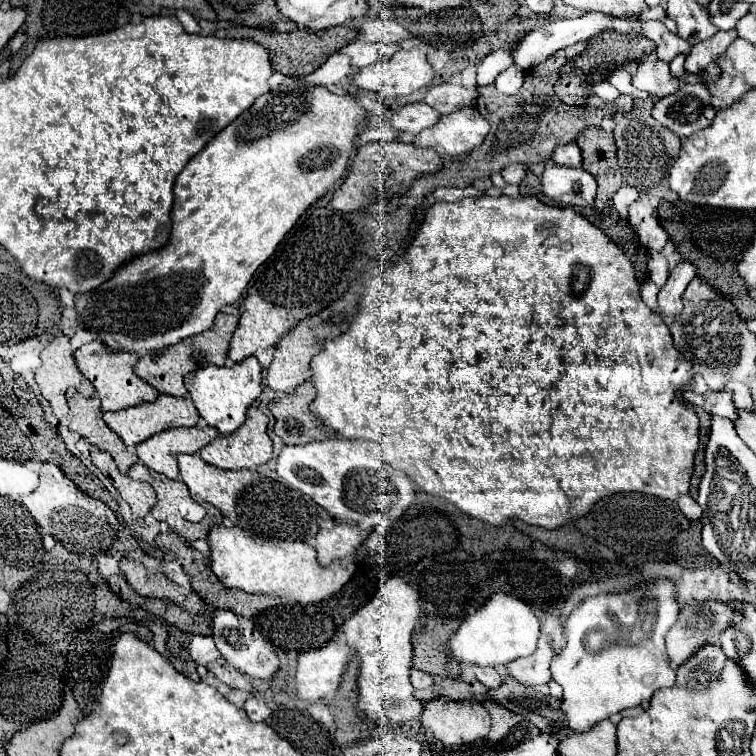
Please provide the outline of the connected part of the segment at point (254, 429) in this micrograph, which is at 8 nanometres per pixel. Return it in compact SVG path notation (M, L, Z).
M255 405L247 411L247 419L245 423L239 427L239 431L231 433L231 435L219 435L213 443L205 445L199 455L201 459L205 459L209 465L215 465L219 469L249 469L255 471L259 465L267 463L273 455L273 447L271 447L271 439L267 435L267 425L269 419L265 413L261 413Z

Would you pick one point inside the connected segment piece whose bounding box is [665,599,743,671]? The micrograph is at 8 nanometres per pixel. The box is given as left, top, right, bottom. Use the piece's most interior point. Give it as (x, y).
(699, 623)

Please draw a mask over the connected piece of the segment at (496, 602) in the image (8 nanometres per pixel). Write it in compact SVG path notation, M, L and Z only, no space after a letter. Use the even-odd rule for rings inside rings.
M495 593L477 613L463 619L461 627L449 639L447 647L461 663L477 663L501 667L519 657L529 657L537 649L539 639L539 619L533 609L507 593Z

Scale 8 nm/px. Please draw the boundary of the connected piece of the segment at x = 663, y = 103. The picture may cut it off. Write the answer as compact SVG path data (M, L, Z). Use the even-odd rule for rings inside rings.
M683 83L677 93L663 97L653 107L653 117L679 137L689 137L695 131L711 125L715 109L709 103L705 83Z

